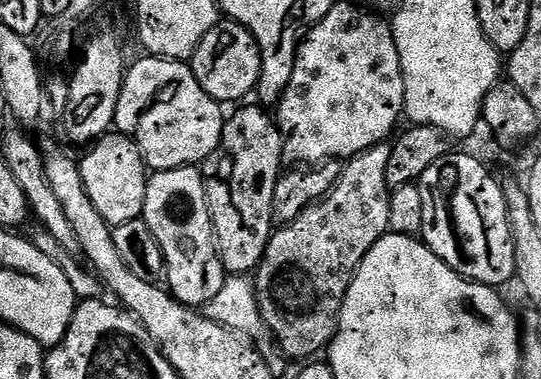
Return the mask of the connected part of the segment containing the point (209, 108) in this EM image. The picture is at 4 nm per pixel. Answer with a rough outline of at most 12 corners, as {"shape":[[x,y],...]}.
{"shape":[[142,56],[114,126],[151,171],[205,163],[223,107],[186,62]]}

